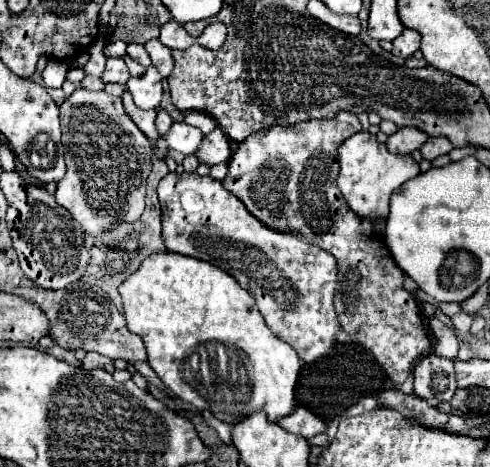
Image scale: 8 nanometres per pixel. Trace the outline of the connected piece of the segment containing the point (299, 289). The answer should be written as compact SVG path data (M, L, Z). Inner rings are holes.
M168 173L158 183L158 199L162 205L162 239L168 251L208 261L230 273L240 283L240 287L252 293L272 333L292 345L304 363L316 361L332 351L332 347L336 345L336 333L340 331L340 323L332 305L338 271L336 261L330 253L296 239L296 235L284 235L262 225L258 219L246 213L246 207L240 199L236 199L222 187L220 181L214 181L208 175L202 177L198 173Z

